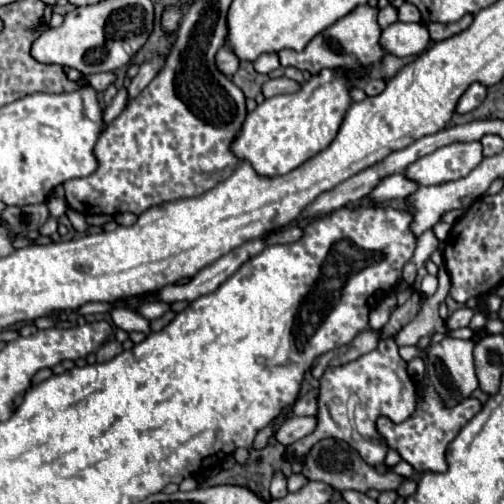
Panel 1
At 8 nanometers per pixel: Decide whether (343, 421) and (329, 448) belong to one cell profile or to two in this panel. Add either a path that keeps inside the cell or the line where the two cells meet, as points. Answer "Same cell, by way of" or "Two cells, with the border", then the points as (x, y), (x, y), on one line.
Two cells, with the border (303, 460), (307, 452), (319, 440), (336, 438), (337, 440), (344, 440), (347, 444), (351, 445), (351, 448), (355, 448), (367, 464), (379, 468)

